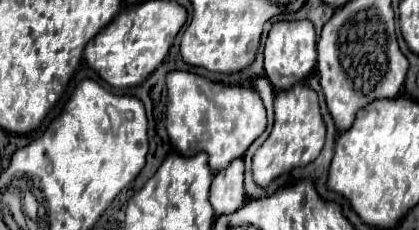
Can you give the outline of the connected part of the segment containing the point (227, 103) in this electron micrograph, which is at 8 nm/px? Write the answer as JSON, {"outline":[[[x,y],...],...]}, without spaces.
{"outline":[[[187,71],[167,75],[167,133],[179,155],[191,157],[199,151],[207,153],[213,173],[225,169],[233,159],[243,157],[249,145],[265,131],[267,117],[259,93],[251,87],[229,87],[207,81]]]}

